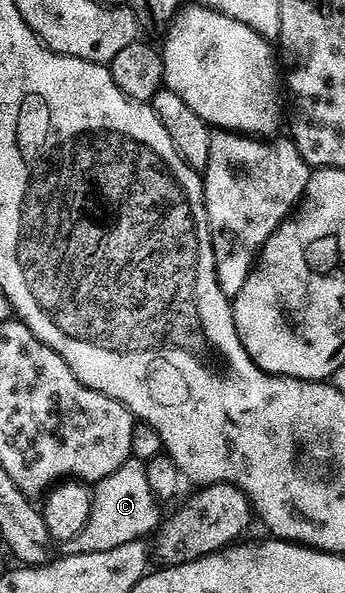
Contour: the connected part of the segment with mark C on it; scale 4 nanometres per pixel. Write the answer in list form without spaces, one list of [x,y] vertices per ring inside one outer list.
[[[132,460],[126,462],[113,476],[98,483],[93,490],[91,521],[85,524],[79,537],[66,543],[66,553],[109,552],[113,548],[121,548],[130,542],[138,542],[154,535],[161,525],[161,503],[155,499],[155,493],[148,482],[146,465],[138,460]]]

